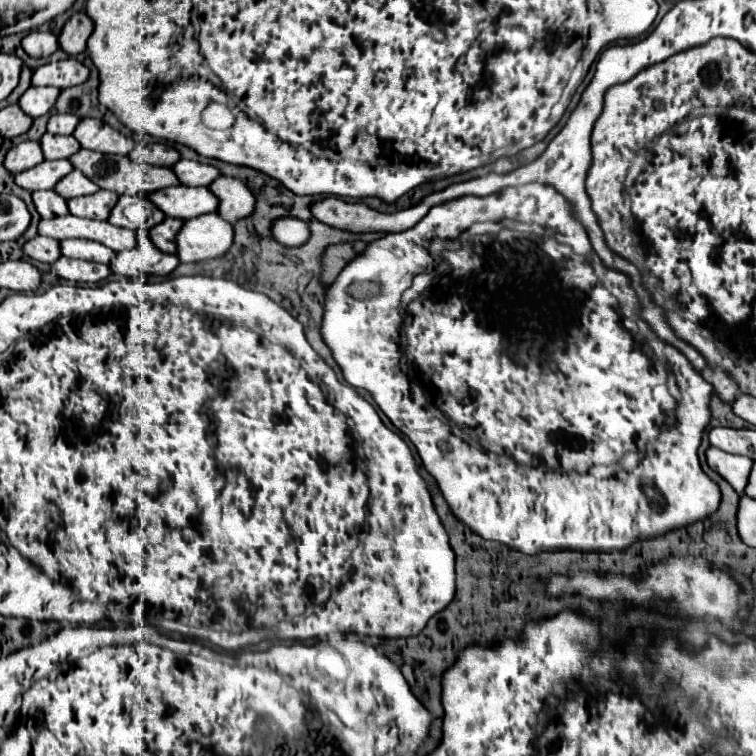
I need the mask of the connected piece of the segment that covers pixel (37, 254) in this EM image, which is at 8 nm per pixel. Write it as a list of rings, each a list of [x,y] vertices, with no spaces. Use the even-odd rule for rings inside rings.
[[[36,236],[34,240],[28,240],[24,244],[24,252],[30,258],[38,262],[48,262],[48,264],[54,264],[62,256],[60,242],[54,238],[46,238],[46,236]]]

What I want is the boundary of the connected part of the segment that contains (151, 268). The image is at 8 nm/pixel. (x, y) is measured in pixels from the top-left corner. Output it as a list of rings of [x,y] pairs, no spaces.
[[[124,250],[116,256],[112,262],[112,270],[122,274],[122,276],[132,276],[132,272],[138,274],[160,274],[166,276],[178,266],[178,256],[176,254],[166,254],[160,250]]]

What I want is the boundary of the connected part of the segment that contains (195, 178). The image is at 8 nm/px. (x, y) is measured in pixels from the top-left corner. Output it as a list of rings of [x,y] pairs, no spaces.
[[[180,160],[174,164],[174,174],[184,186],[210,186],[220,176],[220,170],[212,164],[202,164],[196,160]]]

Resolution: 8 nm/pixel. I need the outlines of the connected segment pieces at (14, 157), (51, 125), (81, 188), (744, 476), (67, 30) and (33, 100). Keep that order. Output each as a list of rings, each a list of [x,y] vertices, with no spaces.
[[[28,140],[28,142],[20,142],[18,146],[10,148],[10,152],[6,154],[6,160],[4,160],[4,166],[18,174],[18,172],[24,172],[28,168],[34,168],[36,164],[44,162],[44,154],[42,154],[42,148],[40,148],[40,142],[34,142],[34,140]]]
[[[54,114],[48,120],[48,132],[52,132],[52,134],[72,134],[76,130],[78,122],[80,122],[80,118],[76,118],[76,114]]]
[[[72,170],[68,176],[64,176],[64,180],[60,180],[54,188],[62,198],[70,200],[76,196],[86,196],[86,194],[94,194],[100,190],[100,186],[96,186],[90,178],[86,178],[80,170]]]
[[[708,448],[706,458],[708,458],[710,468],[714,468],[720,476],[724,476],[732,484],[732,488],[742,496],[754,460],[740,454],[724,452],[720,448]]]
[[[80,10],[80,12],[72,14],[70,20],[64,24],[64,28],[58,36],[60,48],[66,54],[76,56],[86,50],[86,42],[92,32],[94,32],[94,22],[88,18],[88,14],[84,10]]]
[[[30,86],[22,94],[18,104],[26,114],[30,114],[32,118],[38,118],[38,116],[48,114],[54,108],[58,96],[60,96],[60,88],[36,88],[36,86]]]

